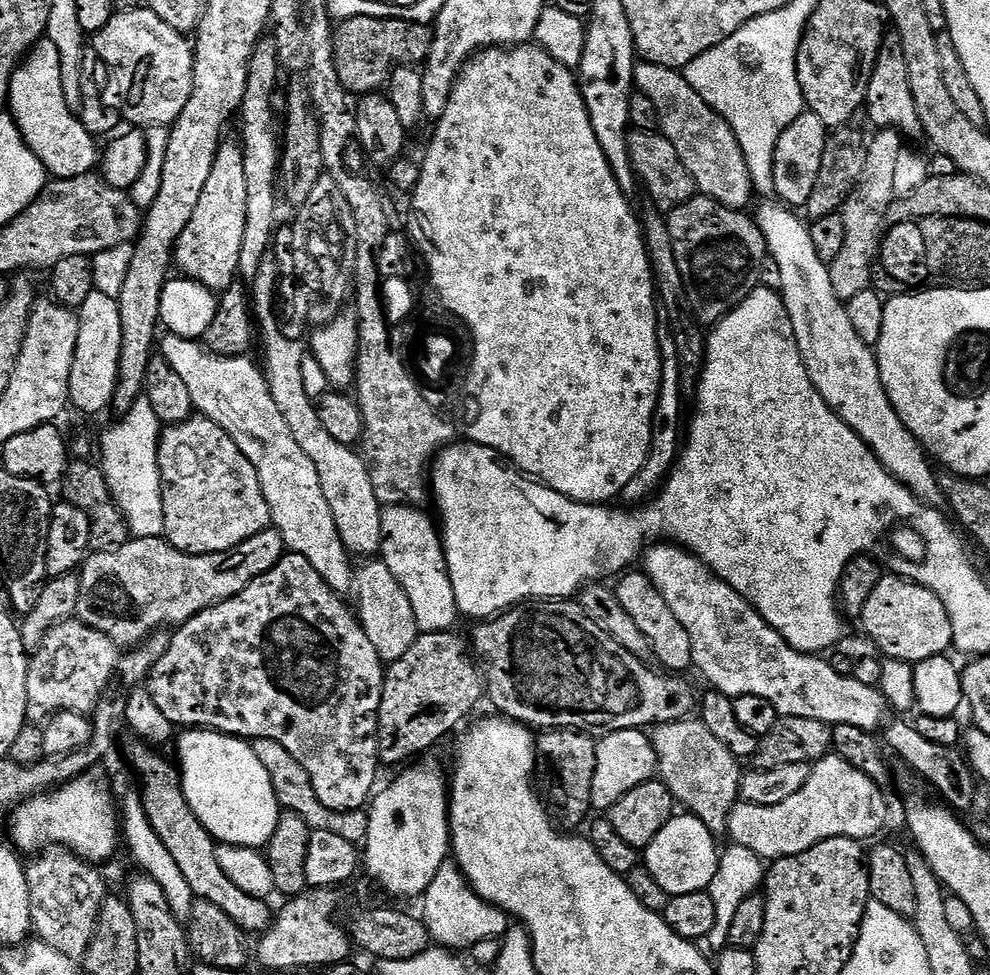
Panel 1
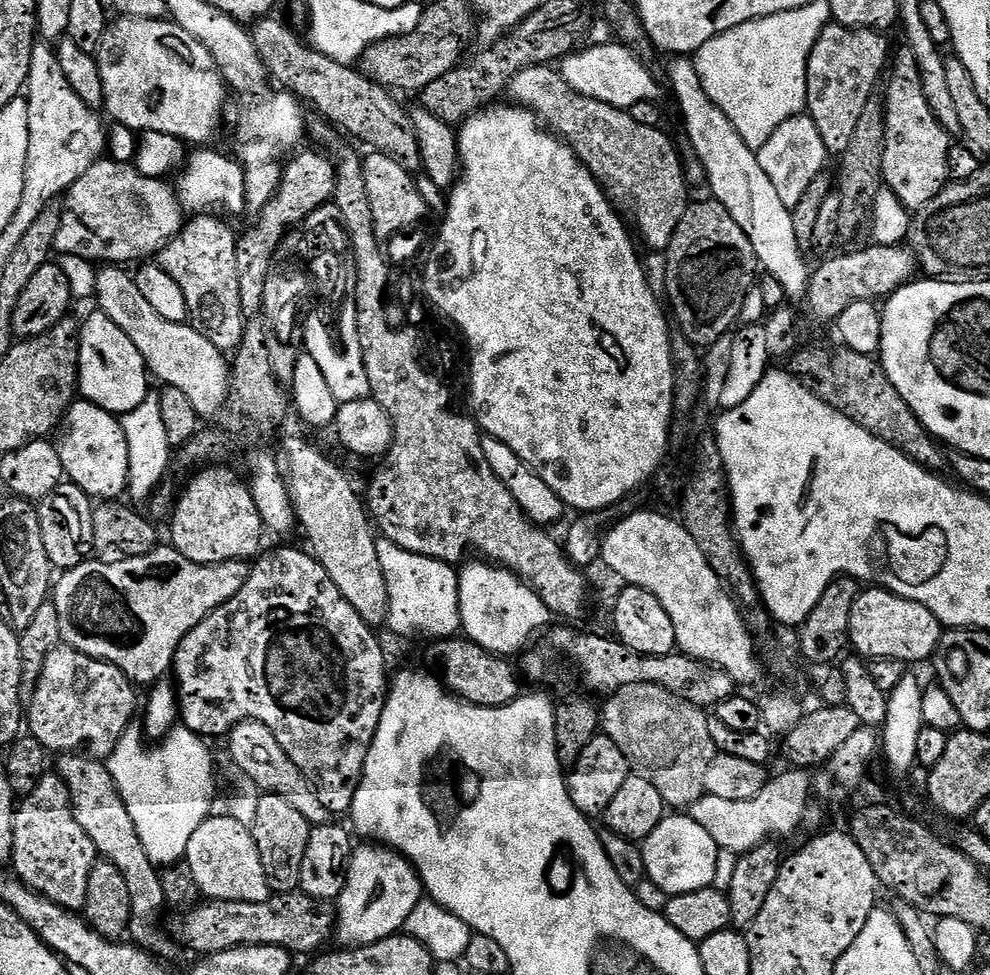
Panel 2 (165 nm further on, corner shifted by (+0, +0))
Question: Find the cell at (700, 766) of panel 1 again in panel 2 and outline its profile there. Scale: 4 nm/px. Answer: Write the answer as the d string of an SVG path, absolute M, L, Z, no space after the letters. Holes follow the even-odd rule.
M638 683L623 687L607 699L602 708L602 732L626 755L629 771L654 782L658 794L662 794L665 805L672 810L691 809L694 802L705 796L704 779L706 770L717 756L716 743L710 735L709 715L692 703L670 694L668 690L652 683Z

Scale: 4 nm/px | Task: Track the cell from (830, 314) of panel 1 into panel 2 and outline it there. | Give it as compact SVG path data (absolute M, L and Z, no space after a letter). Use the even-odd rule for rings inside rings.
M672 58L667 61L666 67L668 84L676 95L677 104L684 111L684 128L696 151L693 152L695 159L704 168L707 187L712 187L711 195L726 206L726 210L730 210L730 218L734 218L734 222L746 230L761 269L782 282L782 290L786 290L789 301L803 301L808 294L810 267L804 261L805 253L800 250L794 234L793 209L782 206L782 198L778 198L774 191L774 182L766 178L766 170L762 170L756 152L746 146L738 130L734 130L730 118L726 118L726 114L714 106L702 86L702 78L698 78L695 63L688 58Z

